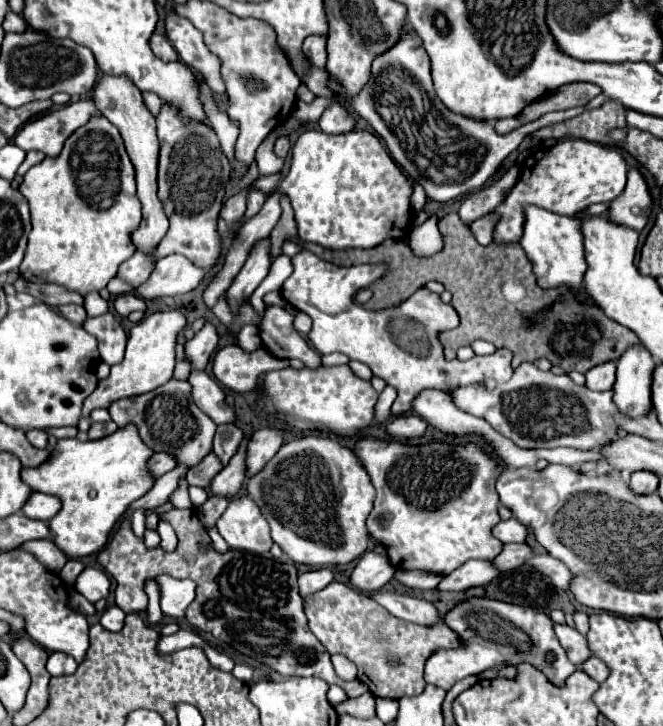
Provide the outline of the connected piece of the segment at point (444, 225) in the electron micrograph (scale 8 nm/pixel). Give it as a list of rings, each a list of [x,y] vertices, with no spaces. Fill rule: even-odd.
[[[458,214],[440,218],[438,226],[444,236],[444,250],[430,258],[414,256],[410,246],[398,240],[386,240],[382,246],[370,250],[326,250],[316,244],[306,244],[300,238],[292,238],[292,242],[300,242],[306,250],[322,256],[336,266],[386,262],[390,270],[374,286],[370,286],[374,296],[368,304],[364,304],[364,308],[388,308],[392,304],[400,304],[400,300],[406,300],[414,290],[422,286],[422,282],[442,282],[444,288],[452,292],[452,306],[460,314],[460,326],[440,336],[444,344],[444,356],[448,360],[456,358],[458,348],[470,346],[474,340],[486,340],[492,342],[496,348],[508,348],[512,352],[512,368],[518,368],[518,364],[526,360],[534,362],[538,358],[548,358],[552,366],[560,366],[566,372],[588,372],[598,364],[616,362],[630,346],[640,344],[638,336],[630,328],[608,318],[592,298],[582,302],[566,286],[548,290],[540,288],[536,284],[532,264],[526,258],[526,252],[522,252],[520,242],[490,242],[488,246],[480,246],[470,234],[468,226],[458,218]],[[508,278],[526,282],[528,298],[524,302],[510,304],[504,300],[500,288],[502,282]]]

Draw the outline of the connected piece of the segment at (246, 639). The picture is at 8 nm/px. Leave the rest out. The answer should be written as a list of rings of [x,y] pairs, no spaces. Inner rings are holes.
[[[172,510],[166,514],[166,520],[174,526],[178,536],[174,552],[164,552],[160,546],[146,548],[144,540],[132,532],[130,518],[124,518],[102,552],[96,554],[98,564],[116,580],[116,604],[126,614],[144,612],[147,608],[146,578],[160,574],[168,574],[172,578],[192,578],[198,584],[198,592],[194,604],[186,610],[186,620],[194,628],[210,632],[218,640],[228,640],[238,652],[260,660],[282,676],[316,676],[328,684],[342,686],[350,698],[370,690],[362,680],[346,682],[336,676],[330,654],[308,628],[304,602],[298,594],[298,574],[294,564],[284,564],[268,556],[256,556],[240,550],[228,550],[224,554],[216,552],[196,512]]]

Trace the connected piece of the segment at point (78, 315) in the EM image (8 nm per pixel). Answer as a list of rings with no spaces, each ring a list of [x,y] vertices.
[[[64,304],[64,306],[58,306],[58,310],[62,312],[62,316],[66,316],[72,324],[78,324],[78,326],[82,326],[84,320],[88,318],[86,310],[82,306],[76,306],[76,304]]]

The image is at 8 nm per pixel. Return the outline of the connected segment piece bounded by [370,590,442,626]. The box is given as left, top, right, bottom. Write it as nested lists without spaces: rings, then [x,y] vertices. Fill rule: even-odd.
[[[384,590],[370,594],[370,598],[374,602],[378,602],[380,606],[384,606],[390,614],[394,614],[406,622],[434,626],[436,622],[442,620],[438,616],[434,604],[428,600],[422,600],[422,598],[414,598],[414,596],[406,596],[406,594],[398,594],[398,592],[384,592]]]

